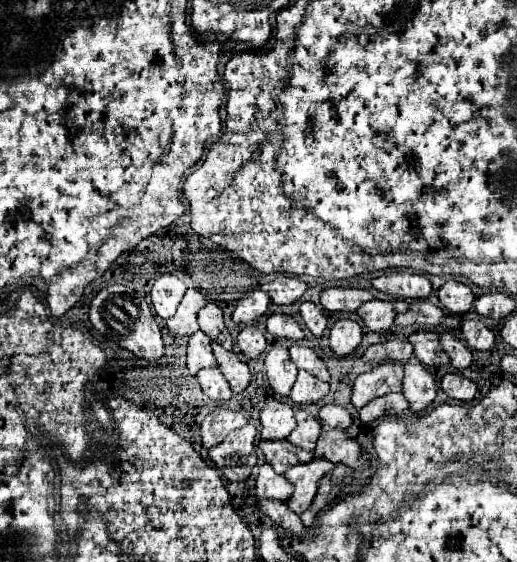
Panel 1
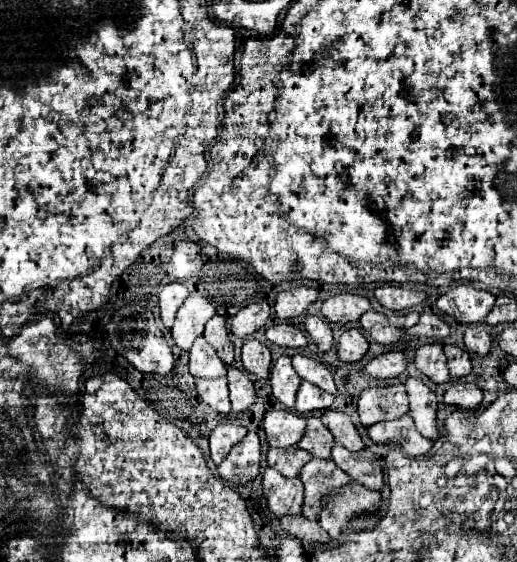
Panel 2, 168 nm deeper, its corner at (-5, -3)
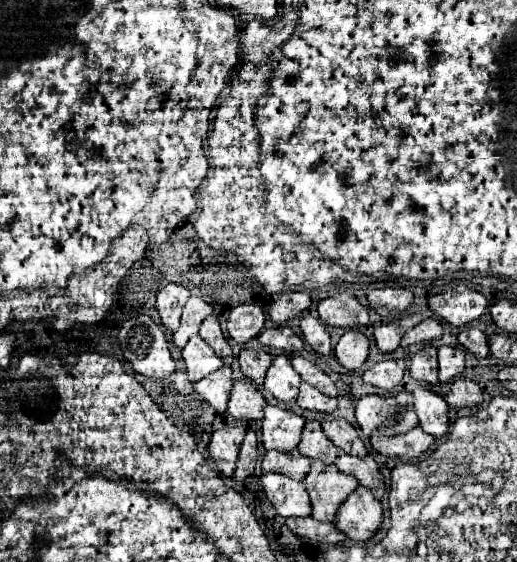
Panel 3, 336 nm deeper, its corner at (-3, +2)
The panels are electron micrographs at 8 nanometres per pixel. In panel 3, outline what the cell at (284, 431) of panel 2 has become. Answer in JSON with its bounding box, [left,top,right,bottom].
[261,406,305,452]

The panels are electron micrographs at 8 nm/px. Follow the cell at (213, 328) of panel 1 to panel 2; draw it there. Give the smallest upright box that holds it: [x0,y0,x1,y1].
[203,315,233,365]

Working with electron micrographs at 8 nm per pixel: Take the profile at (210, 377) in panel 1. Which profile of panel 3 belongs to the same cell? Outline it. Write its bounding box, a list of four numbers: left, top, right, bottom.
[193,366,233,412]

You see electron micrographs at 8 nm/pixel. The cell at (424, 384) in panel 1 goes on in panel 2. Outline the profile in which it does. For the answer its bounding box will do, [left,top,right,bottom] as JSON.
[407,377,437,439]

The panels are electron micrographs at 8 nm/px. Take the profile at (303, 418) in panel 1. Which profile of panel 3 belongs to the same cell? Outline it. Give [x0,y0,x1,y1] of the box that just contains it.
[297,420,339,464]

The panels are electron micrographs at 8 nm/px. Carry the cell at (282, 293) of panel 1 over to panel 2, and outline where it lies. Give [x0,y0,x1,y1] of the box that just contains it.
[275,287,317,319]

